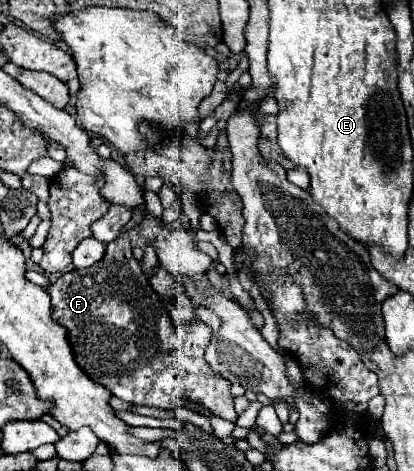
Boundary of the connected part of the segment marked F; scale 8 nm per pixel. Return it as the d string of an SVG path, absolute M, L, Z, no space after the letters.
M138 211L132 215L126 231L106 247L100 263L88 269L72 269L48 287L52 315L68 329L80 369L122 401L170 409L170 395L176 391L234 423L238 415L230 393L232 383L204 361L204 349L212 337L210 327L196 321L192 329L178 331L160 297L142 275L140 261L132 255L128 229L136 227L140 217Z

